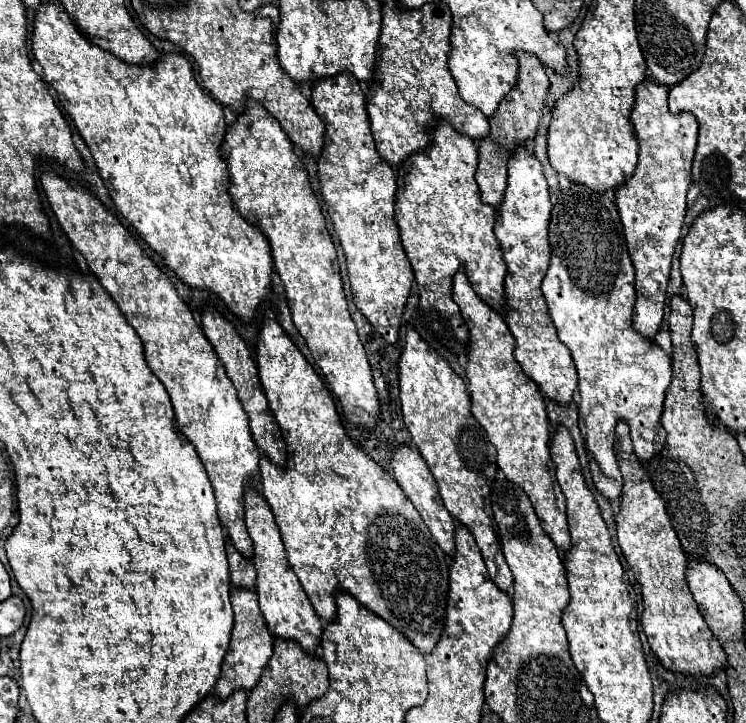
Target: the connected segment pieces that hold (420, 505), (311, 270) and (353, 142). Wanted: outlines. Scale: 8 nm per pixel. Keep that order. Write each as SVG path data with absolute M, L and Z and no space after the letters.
M398 445L392 453L390 453L390 467L392 473L398 481L398 485L404 489L404 493L408 495L408 499L414 503L414 507L418 509L420 517L424 519L424 523L428 525L432 537L438 541L438 545L442 547L444 553L452 555L454 553L454 519L452 515L446 511L446 507L440 501L440 493L434 481L434 475L430 473L426 461L422 459L422 455L418 453L418 449L410 447L410 445Z
M248 101L244 111L228 127L220 153L226 159L230 173L228 193L232 195L236 209L266 235L274 267L280 273L288 295L292 321L306 339L328 387L332 387L332 393L338 397L350 423L360 429L374 429L376 419L380 417L380 401L372 383L370 363L348 313L342 279L334 263L334 243L292 141L260 103Z
M338 73L314 81L310 101L326 125L324 147L318 157L318 181L334 231L346 255L354 305L388 343L396 343L400 315L414 273L394 221L394 197L398 189L394 169L376 151L366 113L366 95L352 73Z

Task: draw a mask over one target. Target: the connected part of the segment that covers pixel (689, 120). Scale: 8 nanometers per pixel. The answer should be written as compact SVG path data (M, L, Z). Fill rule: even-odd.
M648 77L636 87L636 107L632 107L630 121L638 141L638 165L636 173L616 189L616 207L624 225L628 253L636 269L636 305L632 323L640 335L654 339L664 315L670 261L684 223L698 121L690 113L670 113L668 85L658 85Z

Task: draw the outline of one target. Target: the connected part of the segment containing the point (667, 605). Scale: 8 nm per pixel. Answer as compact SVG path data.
M624 421L616 423L614 451L618 467L624 479L620 495L620 511L616 513L616 533L622 553L632 567L638 583L642 585L644 611L642 629L650 643L650 649L660 659L660 663L676 673L684 675L712 675L716 669L726 667L726 653L718 639L708 629L690 589L686 583L686 553L676 537L676 531L666 513L662 497L656 493L646 469L638 461L628 425Z

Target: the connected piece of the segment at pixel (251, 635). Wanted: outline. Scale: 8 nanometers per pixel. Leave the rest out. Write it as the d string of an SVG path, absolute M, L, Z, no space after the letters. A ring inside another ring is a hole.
M232 587L230 603L232 603L232 611L234 611L234 629L232 629L228 653L222 663L220 677L214 687L214 693L220 699L226 699L236 689L250 691L258 683L258 679L266 667L266 661L272 655L272 637L270 637L270 631L266 629L266 621L262 617L262 611L258 609L256 593L242 593L242 589Z

